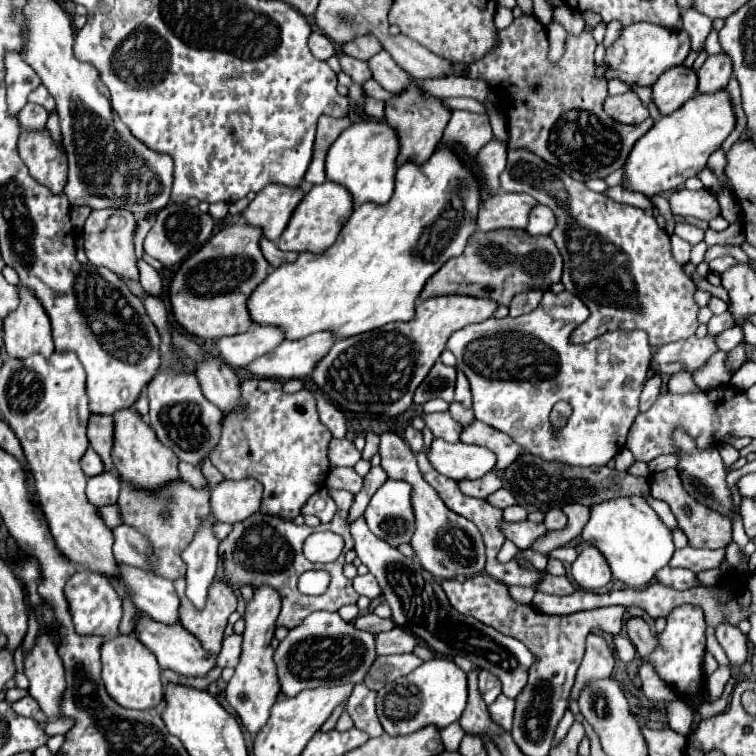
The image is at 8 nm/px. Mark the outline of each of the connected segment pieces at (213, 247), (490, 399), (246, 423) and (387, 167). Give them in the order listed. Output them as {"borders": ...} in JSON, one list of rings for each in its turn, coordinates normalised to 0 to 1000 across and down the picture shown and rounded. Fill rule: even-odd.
{"borders":[[[[307,298],[288,306],[262,335],[241,345],[238,356],[225,372],[225,403],[233,427],[251,443],[267,448],[291,448],[299,443],[323,440],[333,425],[325,409],[331,388],[341,372],[354,364],[354,345],[349,343],[341,319],[347,308],[341,300]]],[[[722,385],[714,403],[698,417],[683,422],[648,419],[638,427],[611,433],[593,448],[593,462],[606,475],[603,485],[611,488],[622,504],[630,554],[675,575],[698,599],[720,610],[738,610],[759,618],[802,615],[825,591],[828,575],[844,549],[844,525],[862,472],[852,438],[810,438],[786,446],[786,451],[775,456],[754,454],[757,438],[772,427],[775,419],[778,406],[759,388]],[[738,530],[751,530],[757,536],[757,549],[751,560],[735,570],[728,560],[728,544]]],[[[328,499],[317,507],[320,525],[328,536],[325,546],[296,552],[294,581],[278,602],[299,631],[336,631],[349,642],[347,679],[389,687],[410,655],[423,649],[437,623],[434,586],[439,573],[423,560],[415,522],[405,515],[394,520],[376,520],[365,501]]],[[[487,157],[468,163],[458,173],[452,173],[452,179],[434,197],[431,237],[458,247],[468,266],[468,274],[479,269],[511,271],[521,255],[524,205],[526,205],[526,181],[524,173],[511,160]]]]}

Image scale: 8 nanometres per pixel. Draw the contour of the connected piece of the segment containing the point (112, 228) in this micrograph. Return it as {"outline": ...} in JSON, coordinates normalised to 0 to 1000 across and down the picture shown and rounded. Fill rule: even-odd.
{"outline":[[[167,276],[122,279],[111,298],[111,329],[116,345],[127,353],[143,353],[159,369],[183,369],[180,335],[177,335],[177,298],[180,287]]]}

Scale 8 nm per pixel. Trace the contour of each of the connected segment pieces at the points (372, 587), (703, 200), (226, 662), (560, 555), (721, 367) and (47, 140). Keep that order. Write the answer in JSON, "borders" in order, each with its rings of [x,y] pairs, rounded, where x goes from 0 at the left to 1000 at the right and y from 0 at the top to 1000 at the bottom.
{"borders":[[[[484,758],[484,761],[471,761],[471,763],[468,763],[468,779],[471,779],[474,787],[484,787],[484,790],[489,790],[489,792],[503,790],[503,784],[505,784],[500,769],[497,769],[489,758]]],[[[894,250],[886,255],[886,276],[897,287],[921,287],[921,290],[944,290],[952,284],[950,263],[937,253],[913,253],[913,250]]],[[[304,840],[294,851],[294,861],[288,866],[288,882],[312,882],[317,874],[317,853],[320,853],[320,840]]],[[[749,721],[749,724],[738,724],[738,726],[730,726],[730,729],[725,731],[725,737],[741,739],[743,745],[757,745],[757,742],[765,737],[765,731],[762,731],[762,726],[759,726],[759,724]]],[[[950,464],[947,470],[942,470],[939,478],[918,493],[918,507],[926,515],[942,515],[944,509],[963,509],[971,491],[963,488],[960,472],[963,472],[960,464]]],[[[29,171],[24,200],[40,224],[40,231],[50,242],[61,245],[69,255],[82,253],[82,242],[87,245],[90,210],[87,200],[71,189],[63,171],[56,171],[56,176],[40,176],[40,171]]]]}

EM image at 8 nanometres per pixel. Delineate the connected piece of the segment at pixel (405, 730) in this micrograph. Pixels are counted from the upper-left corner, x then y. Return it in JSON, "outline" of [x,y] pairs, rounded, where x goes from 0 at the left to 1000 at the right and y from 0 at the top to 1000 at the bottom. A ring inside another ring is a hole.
{"outline":[[[577,869],[558,877],[553,885],[529,896],[526,901],[508,906],[497,922],[497,943],[513,972],[545,972],[566,959],[587,964],[595,956],[603,956],[616,935],[616,922],[616,890],[601,874]]]}

